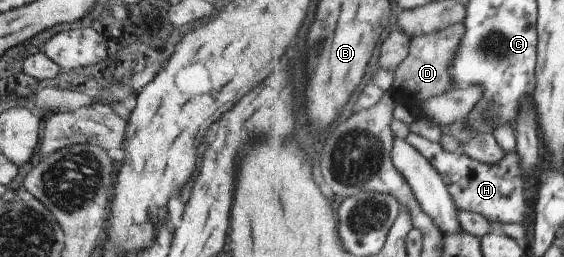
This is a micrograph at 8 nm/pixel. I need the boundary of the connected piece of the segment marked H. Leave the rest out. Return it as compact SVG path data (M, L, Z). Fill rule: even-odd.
M413 131L407 137L407 141L416 146L438 168L460 209L486 215L492 223L525 225L528 223L527 218L531 211L519 152L512 152L498 164L486 164L474 161L462 149L452 154L444 150L440 142L432 142Z

